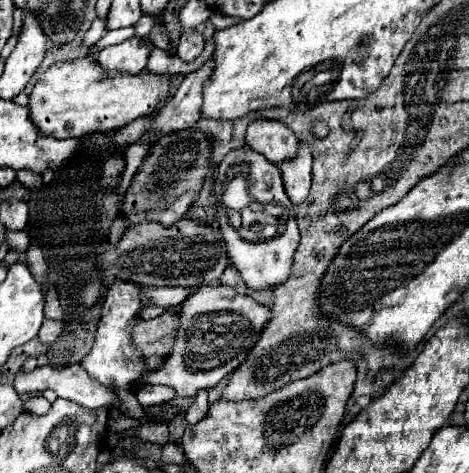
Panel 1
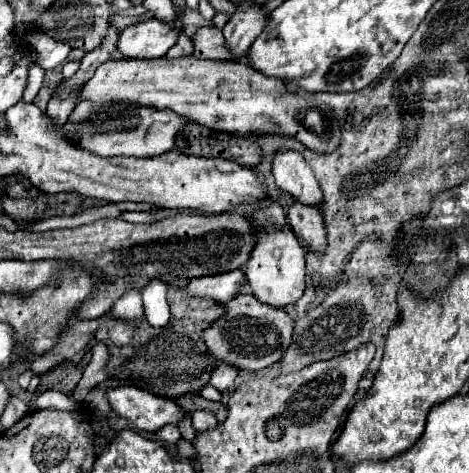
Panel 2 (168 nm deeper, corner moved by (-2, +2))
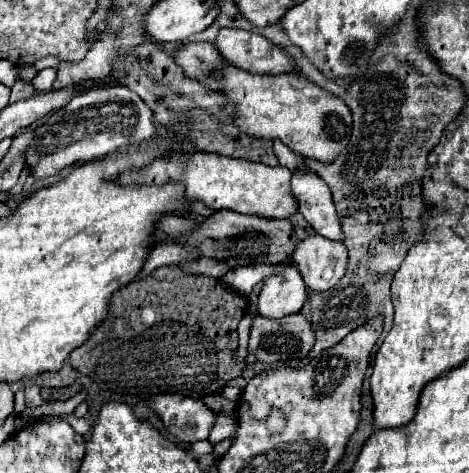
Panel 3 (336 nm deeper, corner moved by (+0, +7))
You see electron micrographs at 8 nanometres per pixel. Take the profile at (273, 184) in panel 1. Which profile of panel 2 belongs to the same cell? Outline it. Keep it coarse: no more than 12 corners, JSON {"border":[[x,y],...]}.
{"border":[[275,200],[245,276],[259,302],[295,304],[305,254]]}

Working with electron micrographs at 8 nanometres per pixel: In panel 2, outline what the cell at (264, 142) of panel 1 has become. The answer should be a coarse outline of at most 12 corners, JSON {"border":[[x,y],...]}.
{"border":[[281,150],[273,176],[303,206],[323,208],[323,190],[305,158]]}

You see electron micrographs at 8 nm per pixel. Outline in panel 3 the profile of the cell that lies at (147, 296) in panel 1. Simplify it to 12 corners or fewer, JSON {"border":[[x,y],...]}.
{"border":[[241,265],[221,279],[249,295],[277,265]]}

